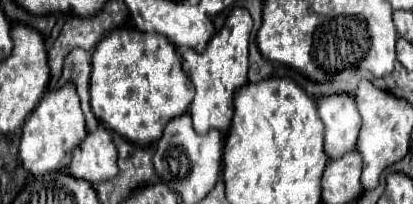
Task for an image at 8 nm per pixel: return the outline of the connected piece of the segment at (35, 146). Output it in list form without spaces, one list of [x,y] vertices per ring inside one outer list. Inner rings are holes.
[[[66,83],[56,91],[46,91],[42,101],[38,103],[38,107],[32,111],[32,115],[26,119],[22,127],[22,141],[18,153],[22,167],[36,177],[54,171],[64,171],[70,165],[72,151],[84,141],[84,137],[86,137],[86,127],[76,87],[72,83]]]

